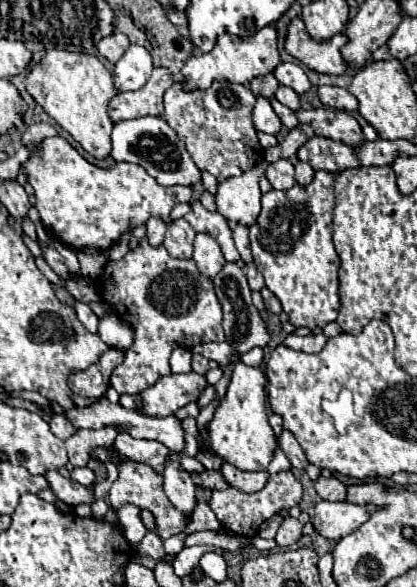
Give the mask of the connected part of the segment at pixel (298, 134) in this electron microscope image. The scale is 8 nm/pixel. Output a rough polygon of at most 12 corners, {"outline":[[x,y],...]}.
{"outline":[[311,124],[289,130],[283,142],[265,150],[265,160],[289,158],[313,136]]}

